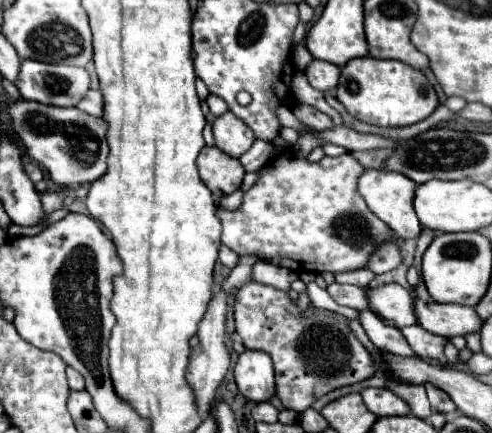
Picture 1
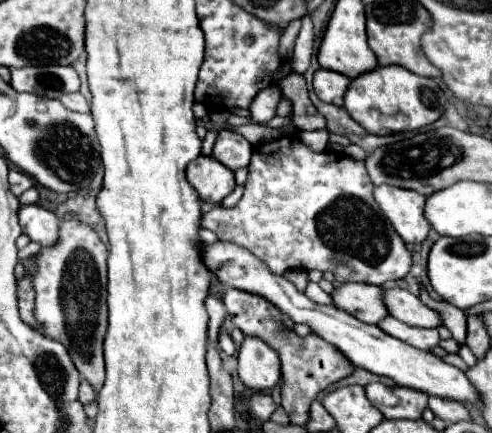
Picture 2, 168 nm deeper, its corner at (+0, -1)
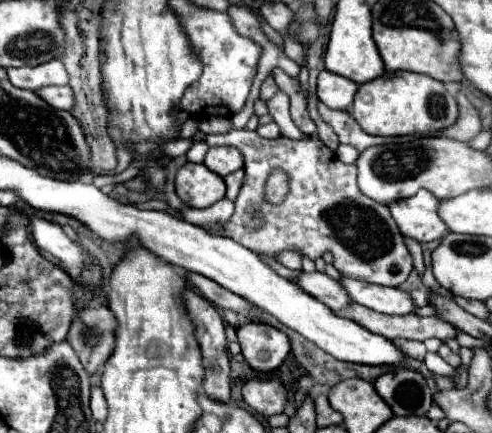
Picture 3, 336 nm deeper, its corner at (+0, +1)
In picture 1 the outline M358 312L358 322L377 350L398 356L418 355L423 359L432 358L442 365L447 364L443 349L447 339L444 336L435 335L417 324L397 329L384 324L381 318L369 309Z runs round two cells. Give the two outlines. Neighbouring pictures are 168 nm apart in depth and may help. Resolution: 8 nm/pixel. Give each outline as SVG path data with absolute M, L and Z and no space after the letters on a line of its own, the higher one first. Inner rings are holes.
M361 309L358 312L358 322L361 323L369 341L377 350L391 352L398 356L416 356L400 329L384 324L381 318L369 309Z
M417 324L400 328L400 332L415 355L423 359L432 358L442 365L447 364L443 349L447 339L444 336L435 335Z

